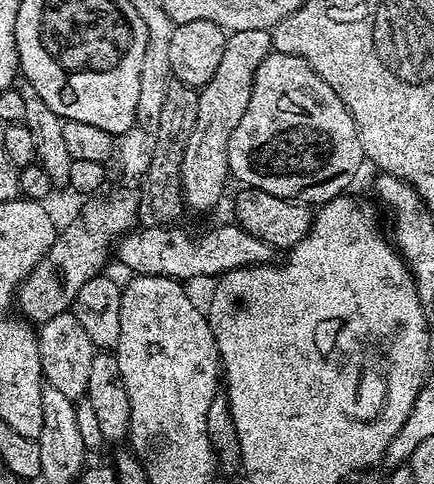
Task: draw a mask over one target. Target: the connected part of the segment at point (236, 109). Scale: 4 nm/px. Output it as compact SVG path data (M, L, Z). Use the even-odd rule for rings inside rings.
M241 30L230 33L217 71L213 73L213 78L209 78L204 88L198 89L197 122L193 126L193 134L189 134L181 164L183 202L190 211L192 208L195 212L207 212L218 206L231 176L229 138L233 138L237 122L241 122L246 108L249 107L257 66L261 66L261 62L272 51L271 33L268 30Z

